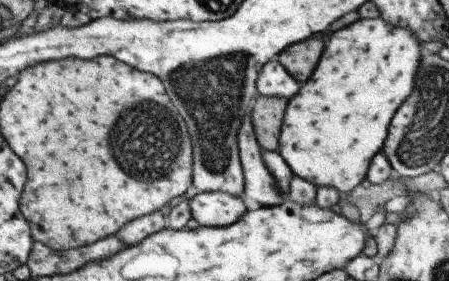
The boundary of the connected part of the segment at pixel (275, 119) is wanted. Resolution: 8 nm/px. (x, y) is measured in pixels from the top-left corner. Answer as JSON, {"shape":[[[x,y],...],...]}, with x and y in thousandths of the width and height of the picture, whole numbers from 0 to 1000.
{"shape":[[[575,335],[566,356],[563,438],[572,502],[588,537],[621,537],[644,356],[637,345],[592,345]]]}

